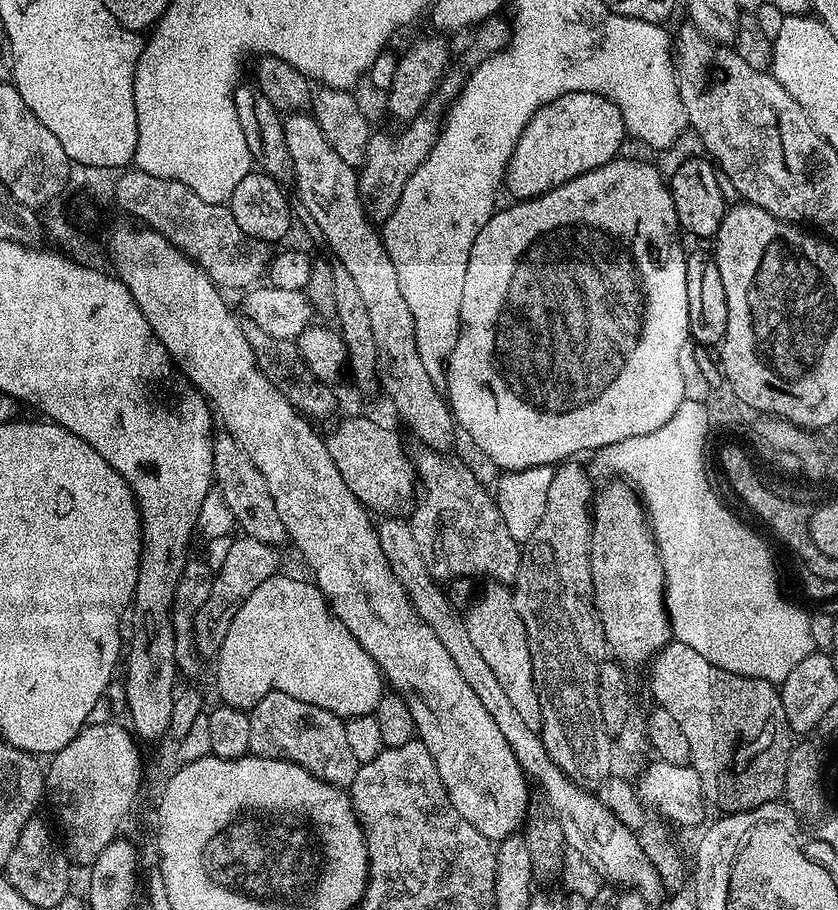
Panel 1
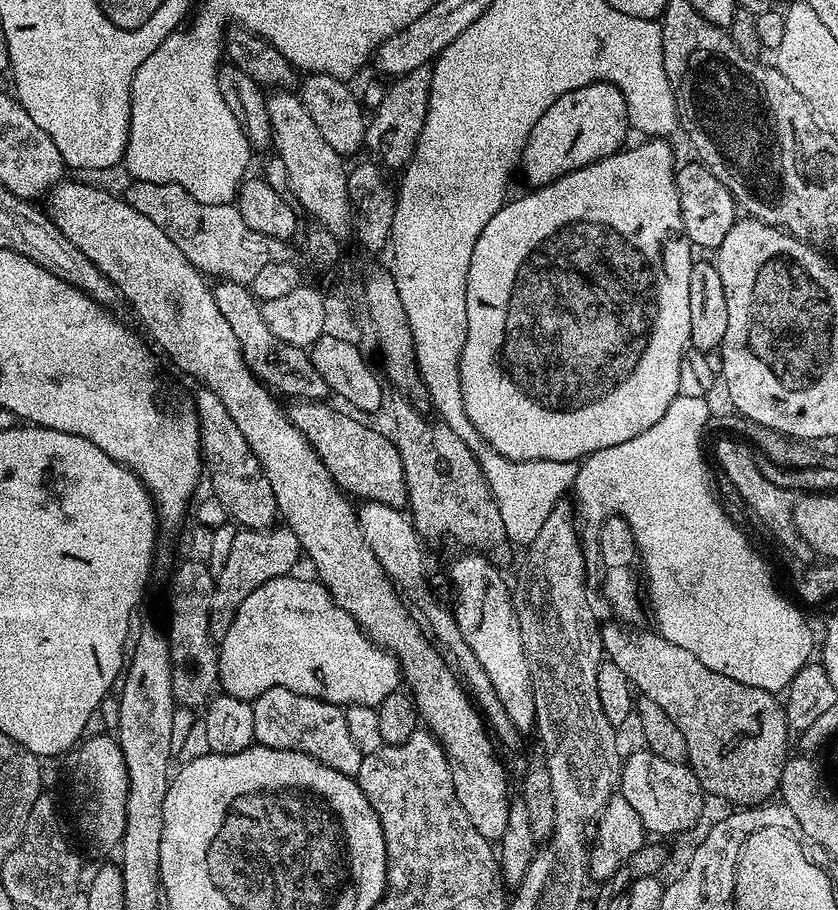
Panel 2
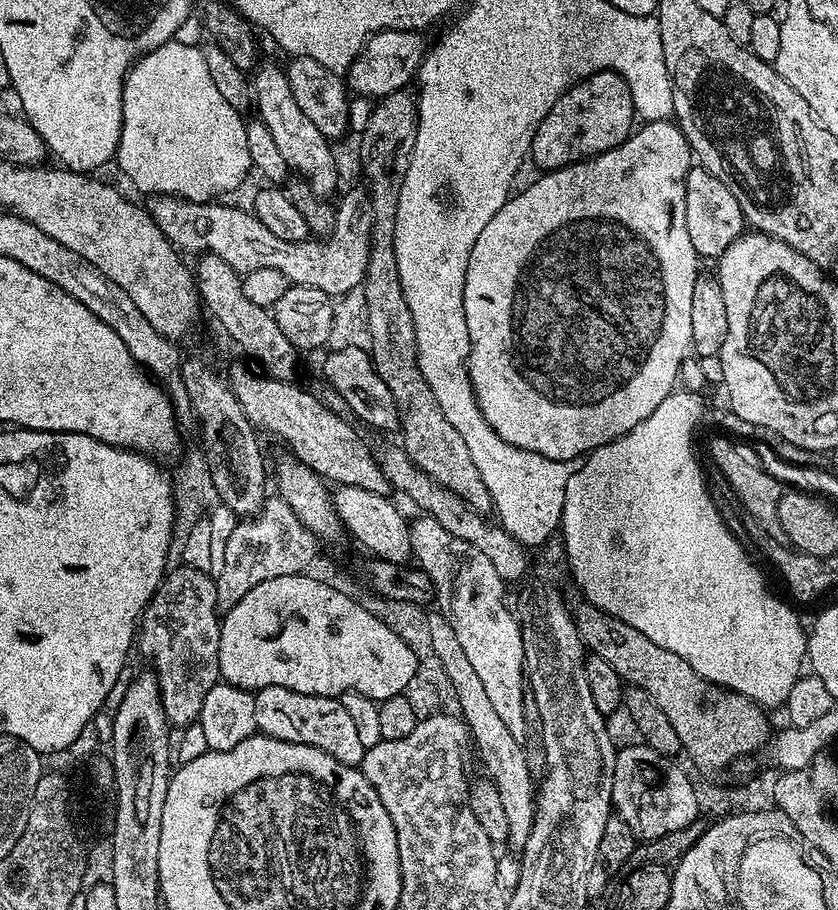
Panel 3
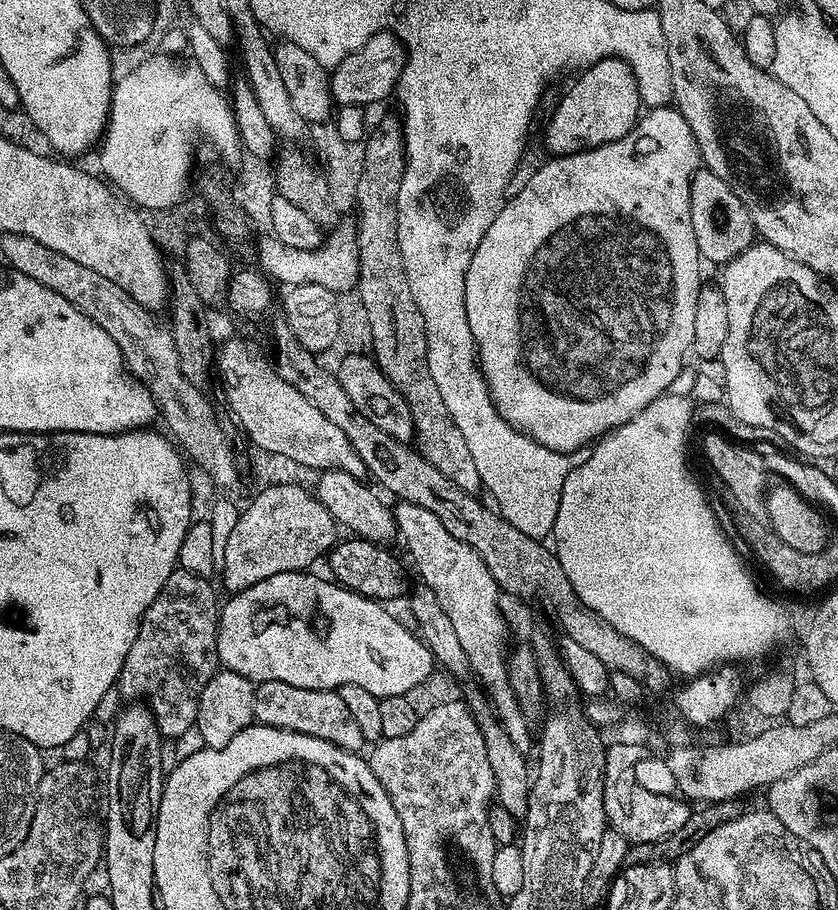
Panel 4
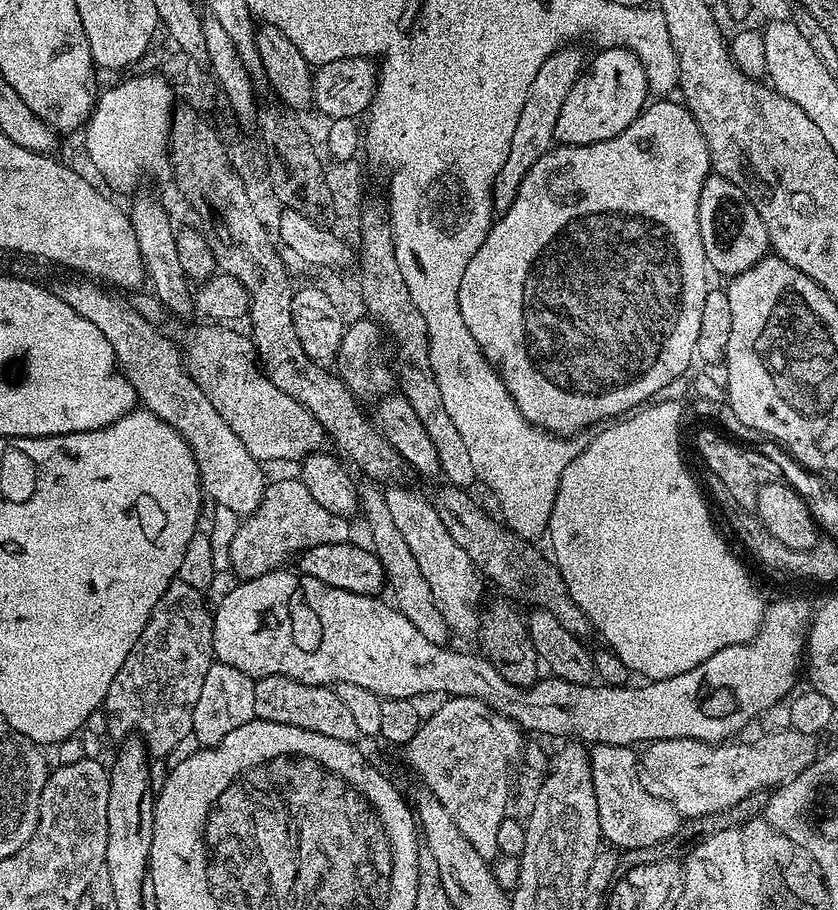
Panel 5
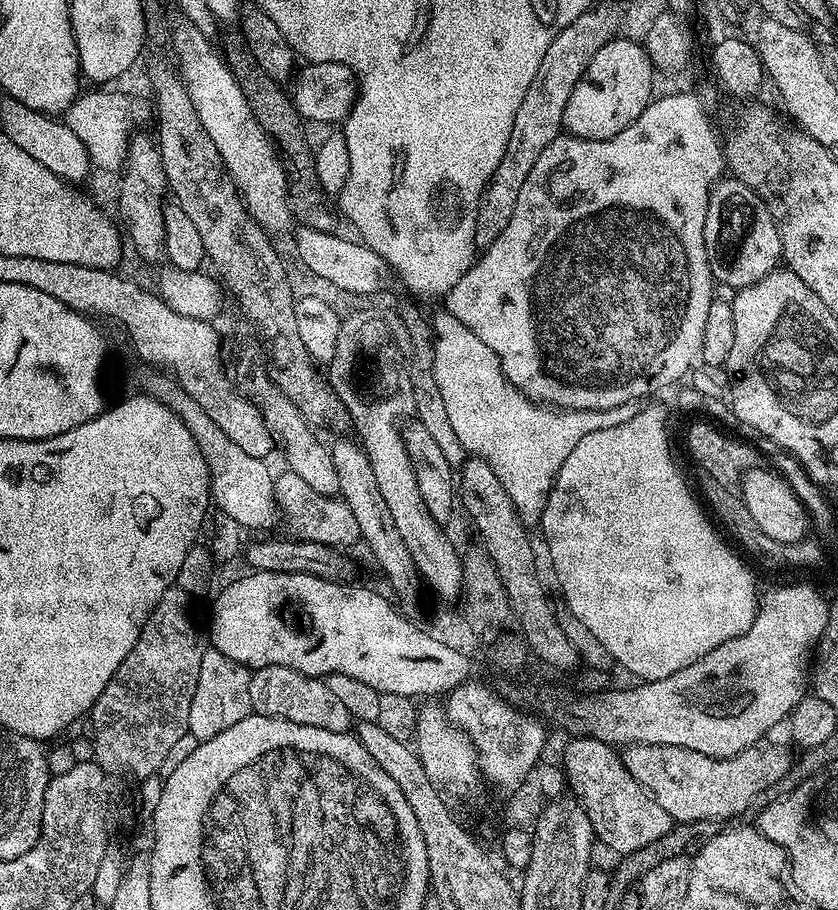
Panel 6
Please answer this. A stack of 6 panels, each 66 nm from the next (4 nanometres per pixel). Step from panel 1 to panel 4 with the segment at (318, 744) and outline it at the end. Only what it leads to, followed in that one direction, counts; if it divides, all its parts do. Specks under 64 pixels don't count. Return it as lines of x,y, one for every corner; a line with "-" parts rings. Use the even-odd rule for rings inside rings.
262,682
256,684
254,714
261,724
285,728
298,734
310,734
310,738
322,738
322,742
334,742
347,752
363,753
366,742
362,730
354,722
346,702
342,702
339,691
302,690
302,686
290,686
286,682

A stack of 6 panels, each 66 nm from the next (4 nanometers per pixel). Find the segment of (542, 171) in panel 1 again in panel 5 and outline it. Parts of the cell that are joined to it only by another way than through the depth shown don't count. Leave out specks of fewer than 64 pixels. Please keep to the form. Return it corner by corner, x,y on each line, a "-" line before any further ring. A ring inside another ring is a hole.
600,48
597,56
587,61
586,70
574,82
570,94
566,94
566,102
562,102
562,110
558,114
558,123
554,126
554,141
557,145
577,148
590,146
594,142
606,142
626,130
630,122
634,122
643,113
650,100
646,70
629,48

